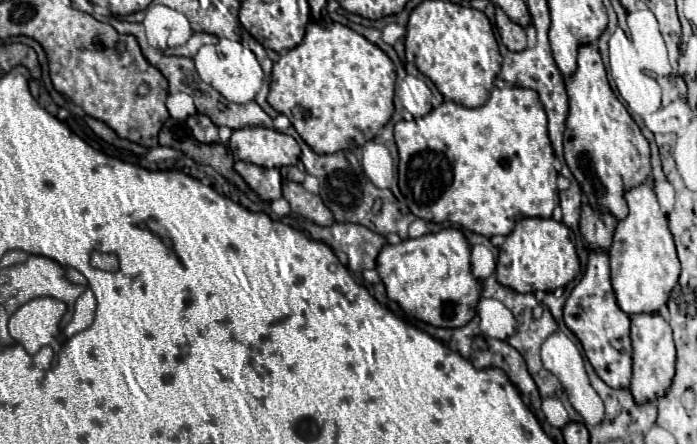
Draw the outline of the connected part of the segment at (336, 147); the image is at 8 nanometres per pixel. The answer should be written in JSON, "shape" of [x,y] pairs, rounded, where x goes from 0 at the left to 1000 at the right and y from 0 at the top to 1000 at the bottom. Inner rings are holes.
{"shape":[[[445,52],[439,61],[436,92],[402,124],[402,133],[393,142],[385,232],[390,245],[416,268],[428,304],[453,345],[482,345],[499,331],[519,331],[525,318],[537,313],[539,300],[560,273],[565,255],[565,191],[565,142],[545,106],[488,52]]]}

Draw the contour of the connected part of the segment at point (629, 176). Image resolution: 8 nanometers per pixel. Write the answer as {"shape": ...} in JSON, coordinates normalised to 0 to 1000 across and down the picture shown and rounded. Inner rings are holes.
{"shape":[[[849,101],[832,106],[829,155],[812,178],[812,200],[818,214],[818,255],[809,295],[812,372],[826,399],[841,462],[892,498],[901,489],[895,435],[927,412],[935,385],[930,313],[918,300],[918,286],[898,241],[884,223],[864,128]]]}

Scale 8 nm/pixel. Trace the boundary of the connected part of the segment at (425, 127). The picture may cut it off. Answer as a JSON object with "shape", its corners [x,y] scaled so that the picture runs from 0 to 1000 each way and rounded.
{"shape":[[[709,196],[700,232],[683,245],[640,227],[608,268],[571,273],[565,286],[571,327],[571,421],[588,475],[620,502],[646,498],[694,534],[729,529],[752,489],[792,489],[801,462],[795,340],[786,313],[786,273],[772,209],[752,196]]]}

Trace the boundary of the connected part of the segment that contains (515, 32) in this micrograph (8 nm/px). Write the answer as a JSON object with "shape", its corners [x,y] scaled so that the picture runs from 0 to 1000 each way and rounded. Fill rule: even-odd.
{"shape":[[[712,16],[712,61],[714,61],[720,97],[732,115],[752,115],[755,110],[755,65],[735,52],[717,16]]]}

